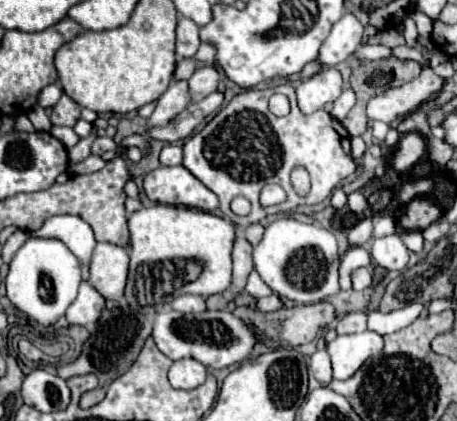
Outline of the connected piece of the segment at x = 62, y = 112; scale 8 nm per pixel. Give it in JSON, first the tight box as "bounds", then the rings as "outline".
{"bounds":[51,94,81,126],"outline":[[[63,94],[61,100],[51,110],[51,124],[55,124],[55,126],[75,126],[75,122],[79,120],[79,112],[81,112],[81,108],[67,94]]]}

